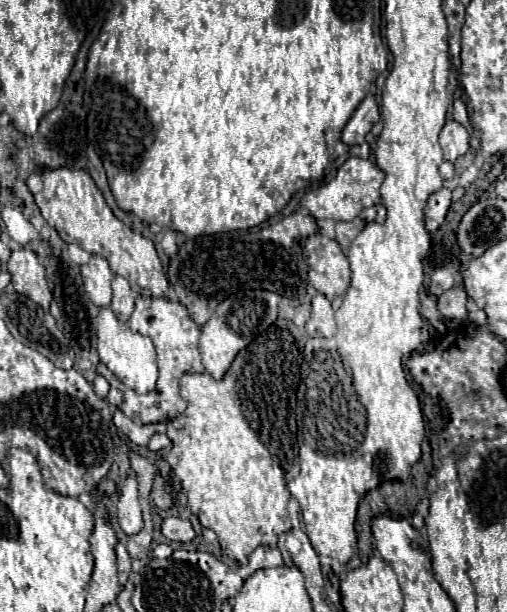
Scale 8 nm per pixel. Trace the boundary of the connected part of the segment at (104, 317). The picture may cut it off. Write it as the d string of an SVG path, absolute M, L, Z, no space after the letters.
M102 307L98 315L98 355L100 361L130 389L136 393L148 393L156 387L156 349L150 337L130 331L128 323L120 321L110 307Z

